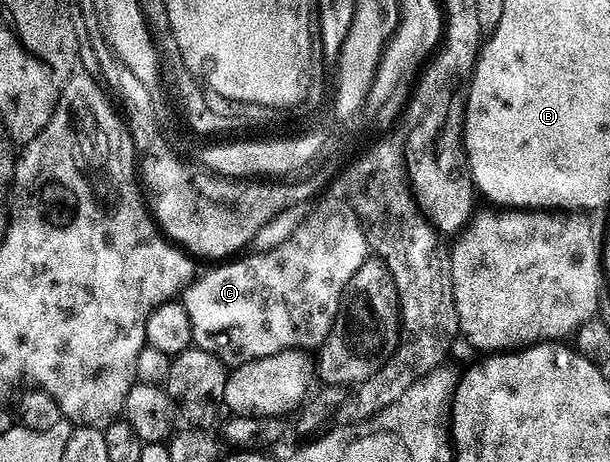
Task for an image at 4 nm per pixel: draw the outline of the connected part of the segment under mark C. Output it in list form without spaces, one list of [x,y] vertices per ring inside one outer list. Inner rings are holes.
[[[339,207],[320,209],[308,225],[303,228],[298,226],[284,244],[269,251],[253,252],[252,255],[240,255],[213,264],[213,269],[205,273],[203,270],[185,287],[182,294],[184,310],[186,315],[190,315],[193,346],[210,351],[226,367],[245,365],[284,349],[312,351],[323,345],[338,315],[346,283],[350,283],[354,271],[358,271],[358,267],[369,260],[352,213]]]

